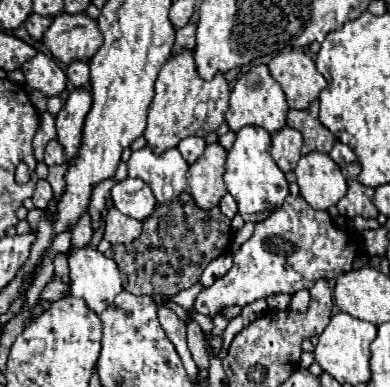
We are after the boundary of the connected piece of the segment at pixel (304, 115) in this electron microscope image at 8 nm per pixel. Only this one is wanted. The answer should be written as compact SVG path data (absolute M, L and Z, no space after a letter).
M314 100L306 110L290 110L288 126L302 132L304 136L302 154L308 152L328 154L336 142L336 136L328 128L324 128L318 120L318 100Z

